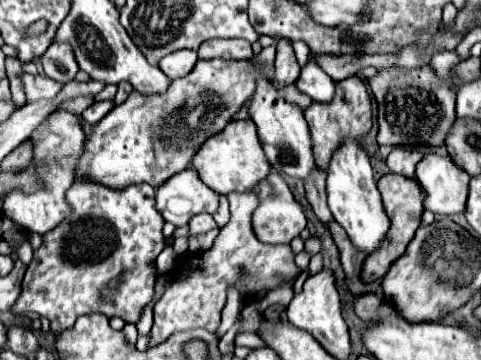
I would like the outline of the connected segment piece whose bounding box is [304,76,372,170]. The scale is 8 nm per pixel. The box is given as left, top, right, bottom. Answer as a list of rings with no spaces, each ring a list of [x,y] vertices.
[[[348,76],[340,82],[336,82],[336,94],[330,102],[326,102],[326,104],[312,102],[304,110],[304,118],[308,122],[310,136],[312,136],[312,152],[316,158],[316,166],[326,170],[332,152],[338,148],[338,144],[344,138],[362,138],[372,128],[370,106],[372,106],[372,102],[370,102],[370,96],[366,92],[364,82],[358,76]]]

